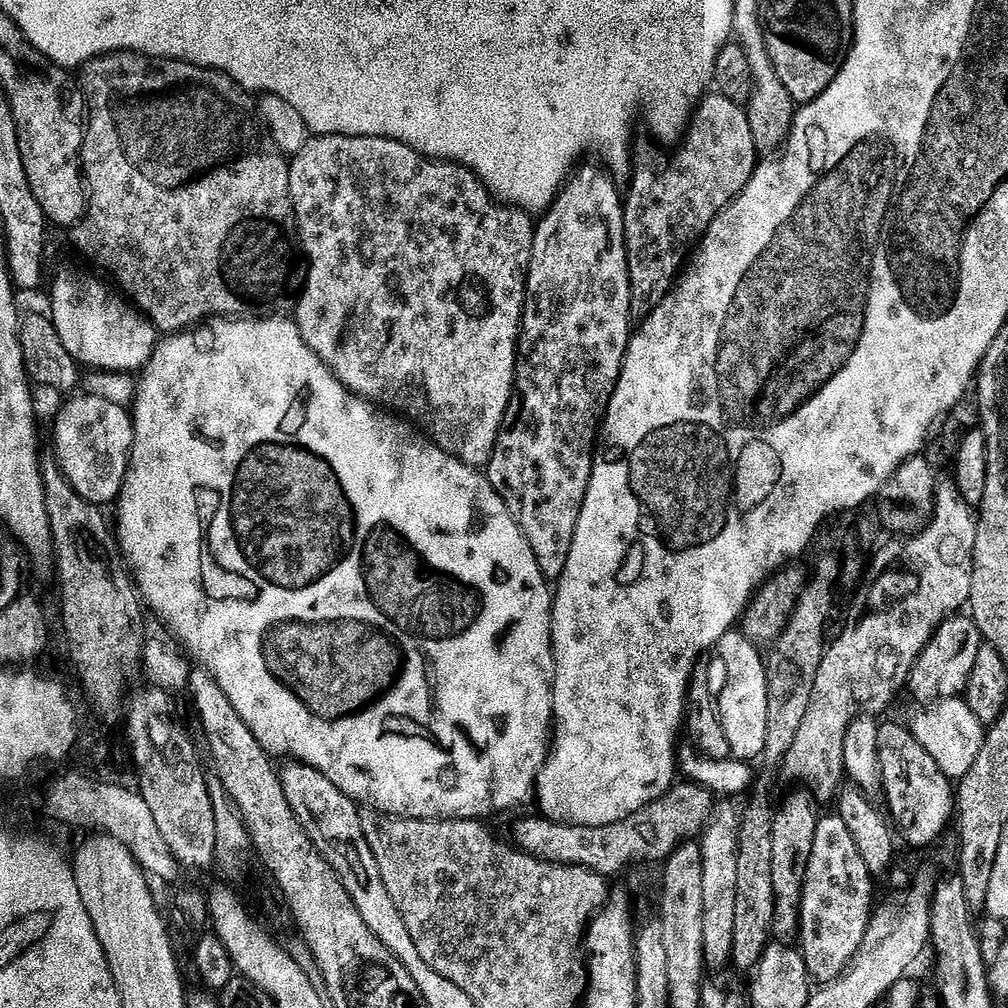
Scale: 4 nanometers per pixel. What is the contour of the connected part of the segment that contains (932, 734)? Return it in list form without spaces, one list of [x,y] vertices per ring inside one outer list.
[[[944,698],[936,703],[940,704],[917,714],[916,721],[910,724],[910,729],[922,746],[940,763],[941,770],[949,779],[959,782],[963,776],[970,774],[974,762],[978,762],[978,756],[984,749],[986,724],[976,717],[967,699]]]

